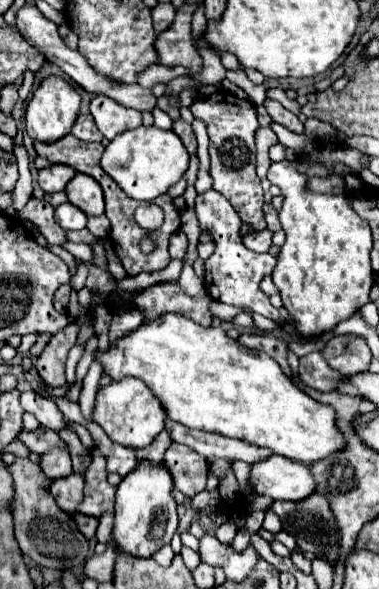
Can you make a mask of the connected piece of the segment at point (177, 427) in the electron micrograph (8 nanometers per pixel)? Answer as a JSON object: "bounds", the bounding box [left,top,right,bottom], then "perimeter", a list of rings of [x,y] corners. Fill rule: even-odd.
{"bounds":[164,418,272,464],"perimeter":[[[170,418],[164,420],[164,426],[166,426],[166,432],[170,434],[170,438],[174,442],[196,450],[206,460],[230,458],[230,460],[244,460],[248,464],[254,464],[254,462],[264,460],[272,454],[272,450],[258,448],[258,446],[246,444],[246,442],[236,440],[236,438],[226,438],[222,434],[208,434],[202,430],[186,428],[180,422],[174,422]]]}

